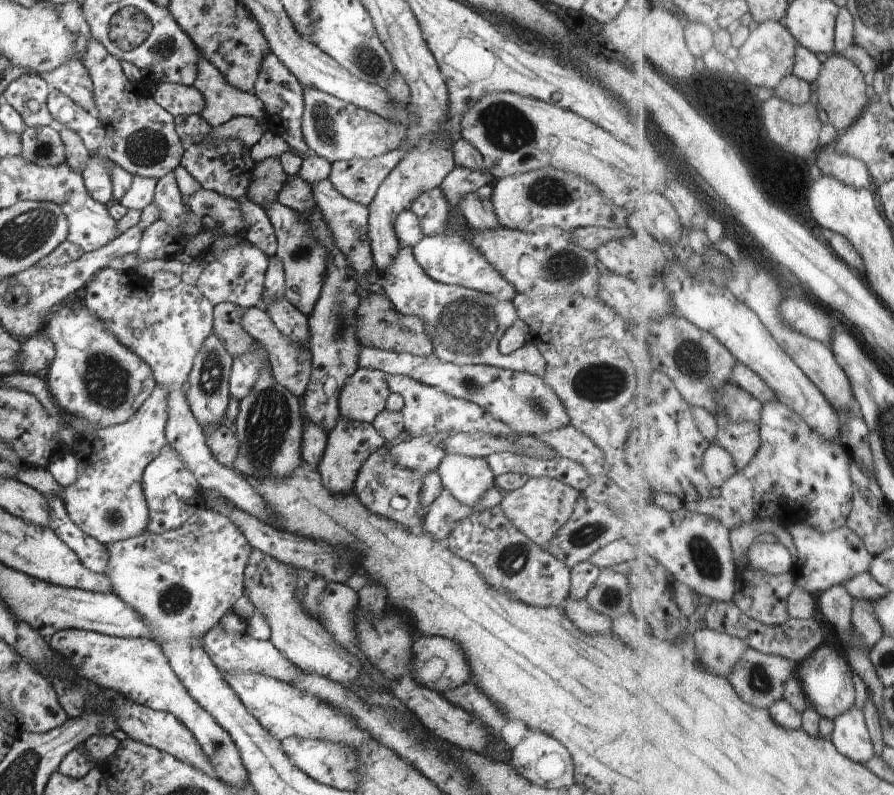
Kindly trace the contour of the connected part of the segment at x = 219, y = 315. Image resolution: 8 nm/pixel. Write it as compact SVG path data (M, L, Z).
M231 302L217 304L214 308L213 331L234 359L254 346L255 340L240 325L247 310Z

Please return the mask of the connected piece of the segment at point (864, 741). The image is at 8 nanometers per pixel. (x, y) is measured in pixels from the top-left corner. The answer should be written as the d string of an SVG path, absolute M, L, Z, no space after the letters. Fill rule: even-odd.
M858 706L837 718L837 727L831 739L856 762L868 764L877 755L867 714Z

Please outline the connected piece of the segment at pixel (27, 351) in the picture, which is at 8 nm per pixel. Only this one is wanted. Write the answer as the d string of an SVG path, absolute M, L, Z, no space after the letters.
M41 334L26 340L20 345L15 358L16 372L35 374L46 370L55 357L54 343Z

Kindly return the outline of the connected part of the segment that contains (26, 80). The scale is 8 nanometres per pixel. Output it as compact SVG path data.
M24 73L6 85L2 100L20 113L27 127L43 127L54 119L47 107L49 92L50 84L40 75Z

